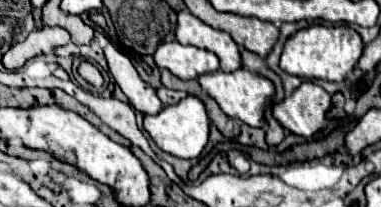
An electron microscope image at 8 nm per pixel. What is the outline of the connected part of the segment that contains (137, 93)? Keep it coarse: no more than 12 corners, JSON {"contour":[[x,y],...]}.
{"contour":[[114,45],[104,49],[108,71],[130,105],[162,111],[156,91],[140,79],[132,61]]}

